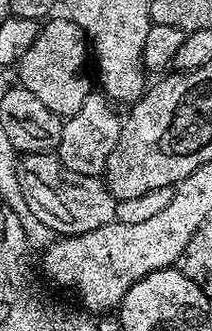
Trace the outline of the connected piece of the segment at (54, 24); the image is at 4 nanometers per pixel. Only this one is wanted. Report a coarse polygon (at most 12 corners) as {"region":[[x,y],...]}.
{"region":[[69,18],[39,27],[16,72],[48,110],[92,91],[88,41]]}

